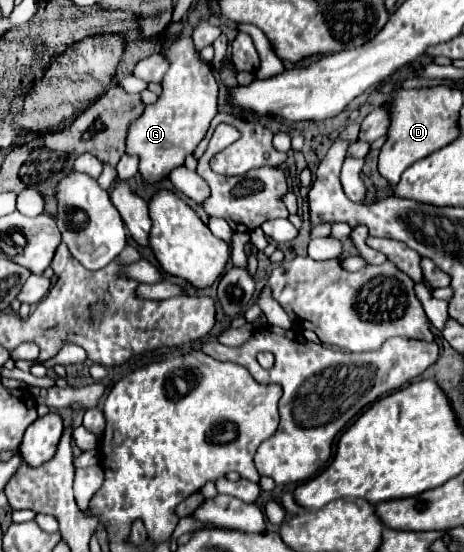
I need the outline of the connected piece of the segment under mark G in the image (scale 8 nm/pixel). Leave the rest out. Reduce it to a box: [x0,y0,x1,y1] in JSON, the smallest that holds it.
[126,36,218,182]

